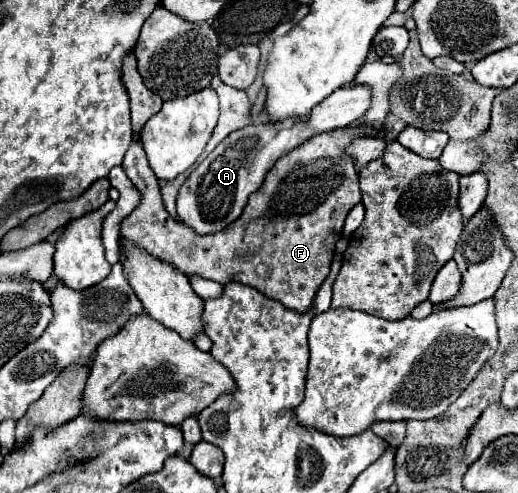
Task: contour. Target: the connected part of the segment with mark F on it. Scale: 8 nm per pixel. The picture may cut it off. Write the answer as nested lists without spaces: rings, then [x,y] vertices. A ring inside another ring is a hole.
[[[356,124],[330,134],[322,132],[312,136],[270,168],[262,188],[250,196],[242,216],[234,220],[230,228],[210,236],[198,236],[192,228],[168,216],[158,178],[146,164],[142,144],[134,142],[124,156],[122,168],[144,198],[138,208],[122,220],[120,236],[146,248],[152,256],[174,264],[186,276],[200,274],[220,284],[232,280],[242,282],[272,300],[280,300],[286,308],[306,312],[330,272],[334,244],[342,238],[344,220],[354,204],[362,200],[358,168],[354,158],[344,150],[356,138],[380,134],[384,134],[384,128]]]

